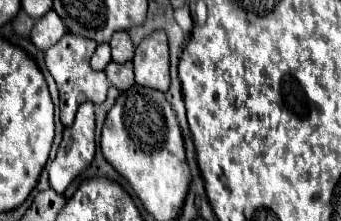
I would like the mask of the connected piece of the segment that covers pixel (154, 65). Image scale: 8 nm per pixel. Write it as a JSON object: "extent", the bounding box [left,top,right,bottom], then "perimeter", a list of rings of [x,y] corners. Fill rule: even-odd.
{"extent":[135,31,169,91],"perimeter":[[[153,31],[135,49],[135,83],[159,91],[169,89],[169,49],[167,35]]]}

